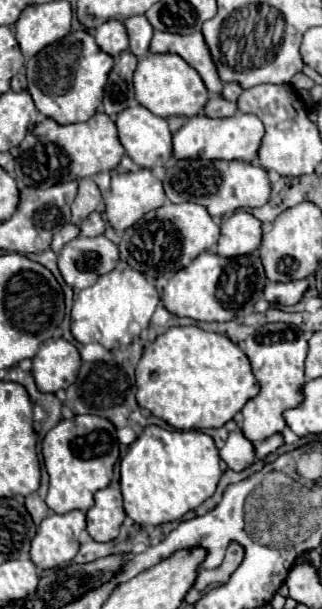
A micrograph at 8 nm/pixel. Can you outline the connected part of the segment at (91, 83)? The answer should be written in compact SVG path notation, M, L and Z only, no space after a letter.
M73 31L63 41L53 43L39 51L27 63L27 79L29 79L29 95L35 101L35 107L45 115L57 121L59 125L83 123L91 115L95 115L101 99L103 87L107 83L107 75L113 67L113 57L103 53L93 35L85 31Z

